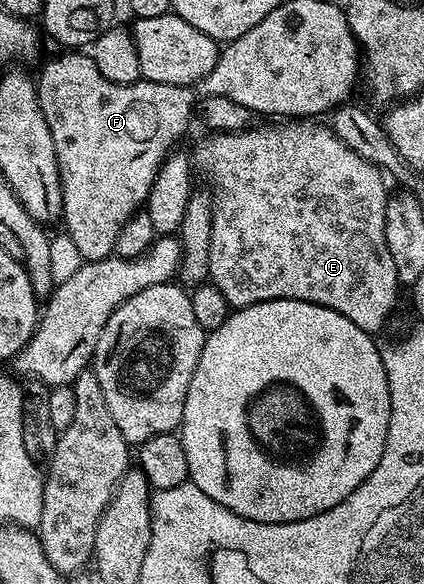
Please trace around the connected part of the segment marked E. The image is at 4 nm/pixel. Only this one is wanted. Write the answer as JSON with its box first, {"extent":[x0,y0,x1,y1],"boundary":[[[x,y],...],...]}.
{"extent":[193,119,401,335],"boundary":[[[283,119],[278,123],[269,123],[273,125],[259,125],[239,129],[235,133],[222,133],[220,131],[212,132],[211,137],[203,137],[195,145],[195,153],[193,152],[193,165],[196,170],[199,169],[205,176],[211,180],[211,185],[215,188],[215,197],[213,193],[213,208],[211,211],[211,234],[209,235],[209,271],[211,272],[210,284],[216,285],[221,291],[221,295],[225,295],[225,299],[235,309],[244,309],[246,305],[256,305],[257,303],[265,303],[266,301],[276,301],[277,299],[297,299],[298,301],[308,301],[309,303],[317,303],[321,307],[329,307],[333,311],[337,311],[341,315],[345,315],[345,319],[349,319],[353,323],[357,323],[357,327],[361,327],[361,331],[372,335],[379,335],[379,332],[387,325],[387,320],[391,317],[391,312],[395,309],[395,304],[399,301],[399,291],[401,284],[398,279],[397,270],[393,265],[392,256],[389,255],[389,247],[386,246],[385,235],[385,209],[389,196],[389,189],[383,186],[385,180],[384,174],[373,163],[369,163],[365,159],[361,159],[361,155],[357,155],[357,151],[353,151],[349,147],[345,147],[345,143],[341,143],[341,139],[337,139],[337,135],[331,130],[330,124],[323,123],[315,119]]]}

